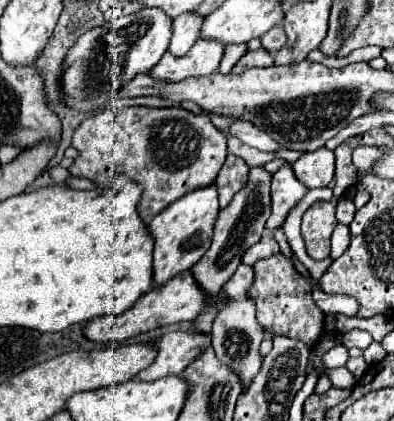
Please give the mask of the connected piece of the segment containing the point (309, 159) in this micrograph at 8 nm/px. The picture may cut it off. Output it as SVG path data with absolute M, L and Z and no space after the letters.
M317 149L311 153L303 153L295 163L293 171L297 179L305 187L327 187L335 173L335 155L331 149Z

